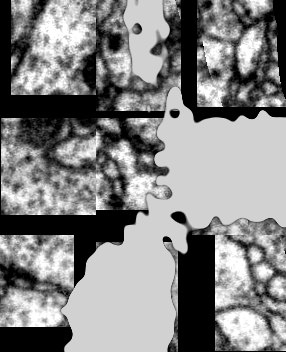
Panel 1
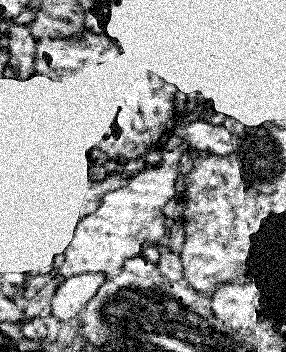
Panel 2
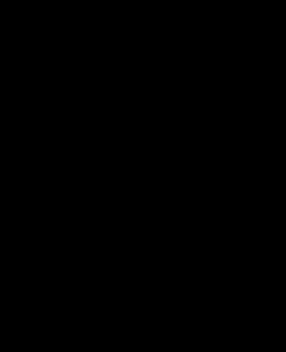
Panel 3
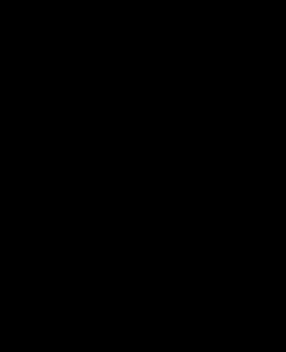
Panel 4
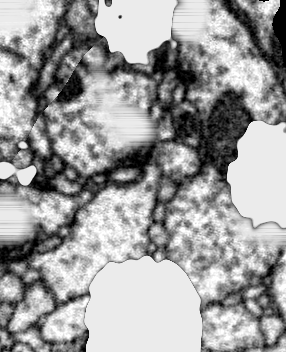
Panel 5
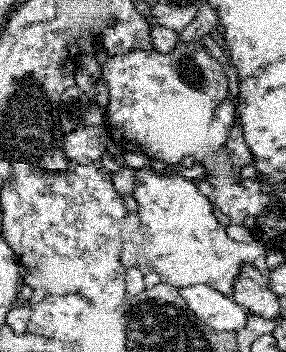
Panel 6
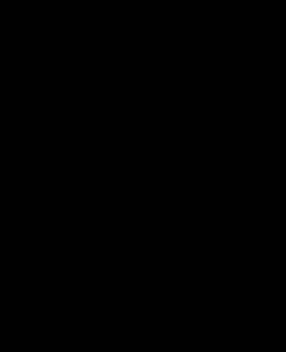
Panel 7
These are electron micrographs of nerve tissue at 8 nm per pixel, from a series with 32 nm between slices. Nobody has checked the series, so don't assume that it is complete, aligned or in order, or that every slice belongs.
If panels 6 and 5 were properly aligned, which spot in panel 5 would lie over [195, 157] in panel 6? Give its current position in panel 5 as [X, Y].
[63, 173]

